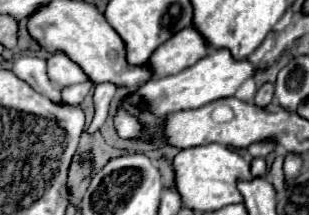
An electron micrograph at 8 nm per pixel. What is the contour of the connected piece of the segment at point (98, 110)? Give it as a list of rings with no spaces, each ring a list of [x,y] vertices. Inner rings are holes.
[[[97,84],[95,86],[95,94],[93,94],[93,98],[95,98],[95,118],[91,122],[89,132],[97,132],[103,126],[103,122],[107,120],[109,104],[111,104],[111,100],[115,96],[115,90],[117,88],[113,84]]]

